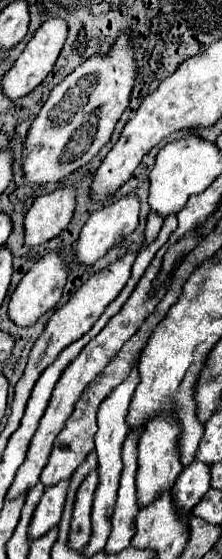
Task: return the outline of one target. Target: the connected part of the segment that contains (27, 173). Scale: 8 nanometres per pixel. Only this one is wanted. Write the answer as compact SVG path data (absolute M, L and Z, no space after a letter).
M123 33L109 55L93 55L91 59L85 59L85 63L51 91L23 143L23 183L45 187L69 177L79 167L87 165L111 139L115 123L129 105L135 81L135 57L127 41L129 35Z

